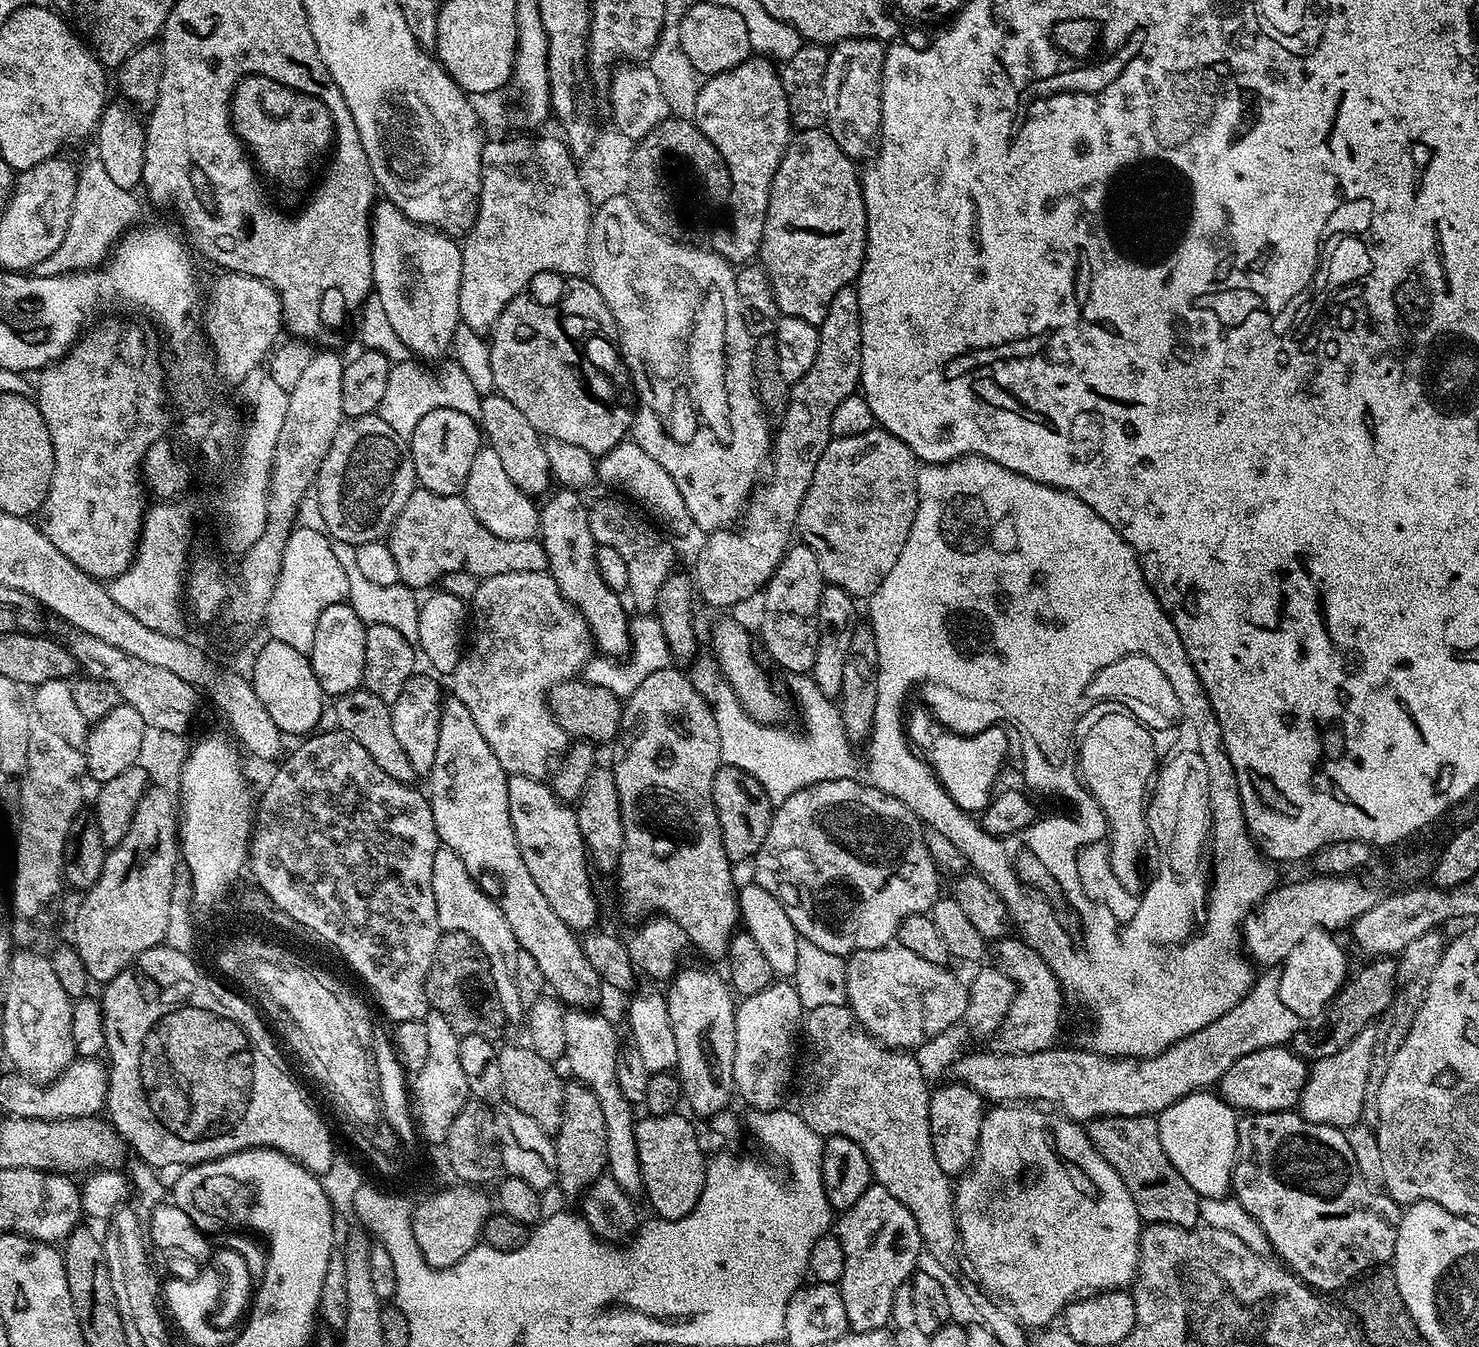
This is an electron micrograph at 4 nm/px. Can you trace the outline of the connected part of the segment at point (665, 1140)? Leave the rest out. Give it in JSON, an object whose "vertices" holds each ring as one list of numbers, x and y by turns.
{"vertices":[[645,1115,636,1122,636,1145,644,1183,643,1195,648,1196,653,1210,656,1211,653,1213,662,1220,677,1220,688,1216,704,1193,706,1155,700,1149,696,1128,691,1124,693,1121,687,1115,680,1115]]}

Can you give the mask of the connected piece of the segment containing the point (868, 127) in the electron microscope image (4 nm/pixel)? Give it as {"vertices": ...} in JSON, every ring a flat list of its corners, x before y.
{"vertices":[[859,36,831,45,828,54,824,79,824,124,834,142,838,142,842,151,853,158,867,157,880,135,885,51,881,41]]}

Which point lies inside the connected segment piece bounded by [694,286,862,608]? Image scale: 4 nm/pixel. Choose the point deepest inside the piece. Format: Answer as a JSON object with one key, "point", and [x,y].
{"point":[731,566]}

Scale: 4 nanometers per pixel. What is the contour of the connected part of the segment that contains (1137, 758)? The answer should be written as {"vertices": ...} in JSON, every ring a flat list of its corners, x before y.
{"vertices":[[1118,711,1104,716,1104,720,1092,729,1089,736,1078,741,1078,771,1082,783,1101,807,1107,831,1112,831,1111,868,1122,886,1135,894,1142,888,1142,870,1138,866,1138,858,1149,832,1148,818,1142,818,1146,811,1142,784,1148,783,1142,782,1142,778,1154,778,1158,771,1156,748,1157,741,1150,734]]}

